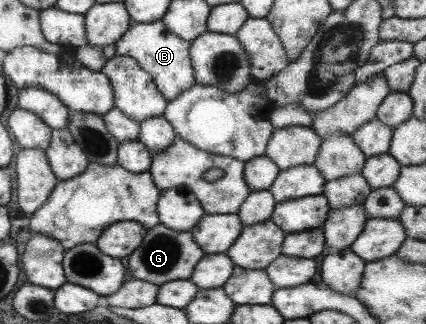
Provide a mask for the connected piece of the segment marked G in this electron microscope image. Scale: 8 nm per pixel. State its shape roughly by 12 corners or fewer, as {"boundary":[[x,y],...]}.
{"boundary":[[158,223],[130,253],[130,277],[188,279],[205,253],[189,231]]}

